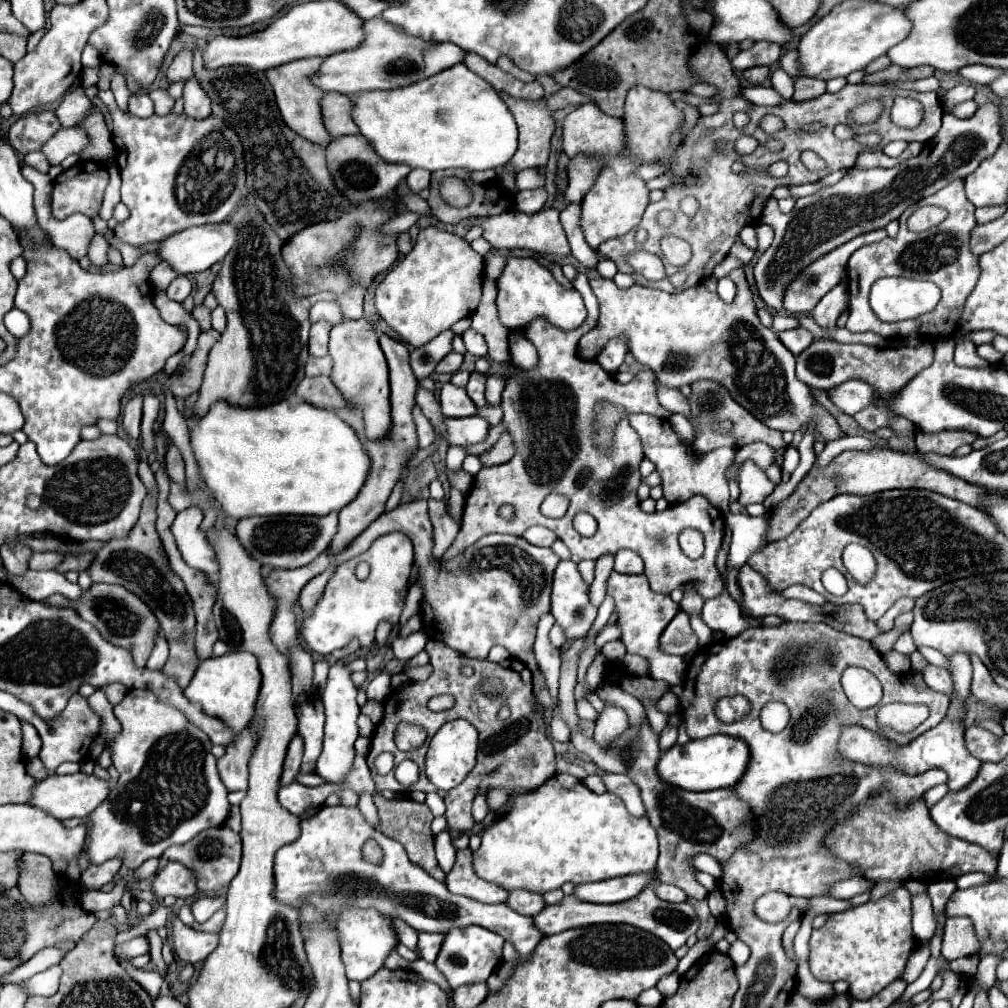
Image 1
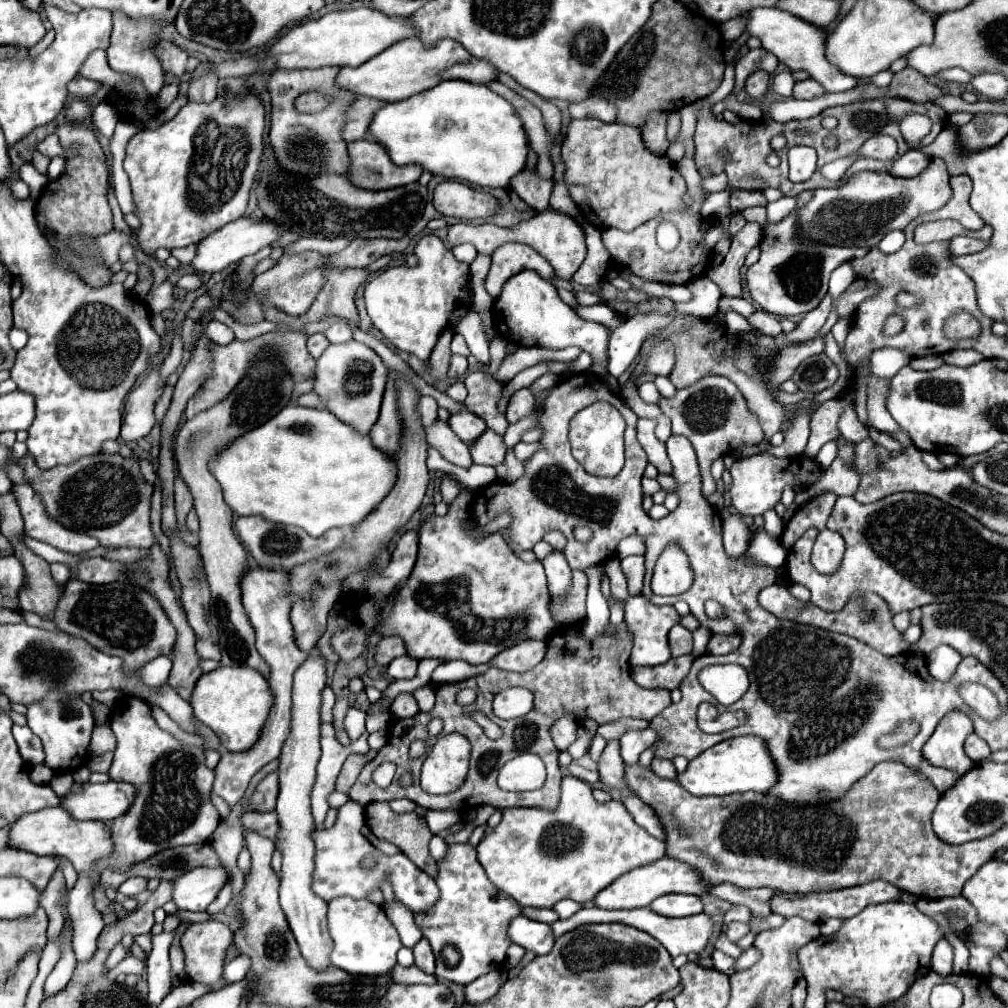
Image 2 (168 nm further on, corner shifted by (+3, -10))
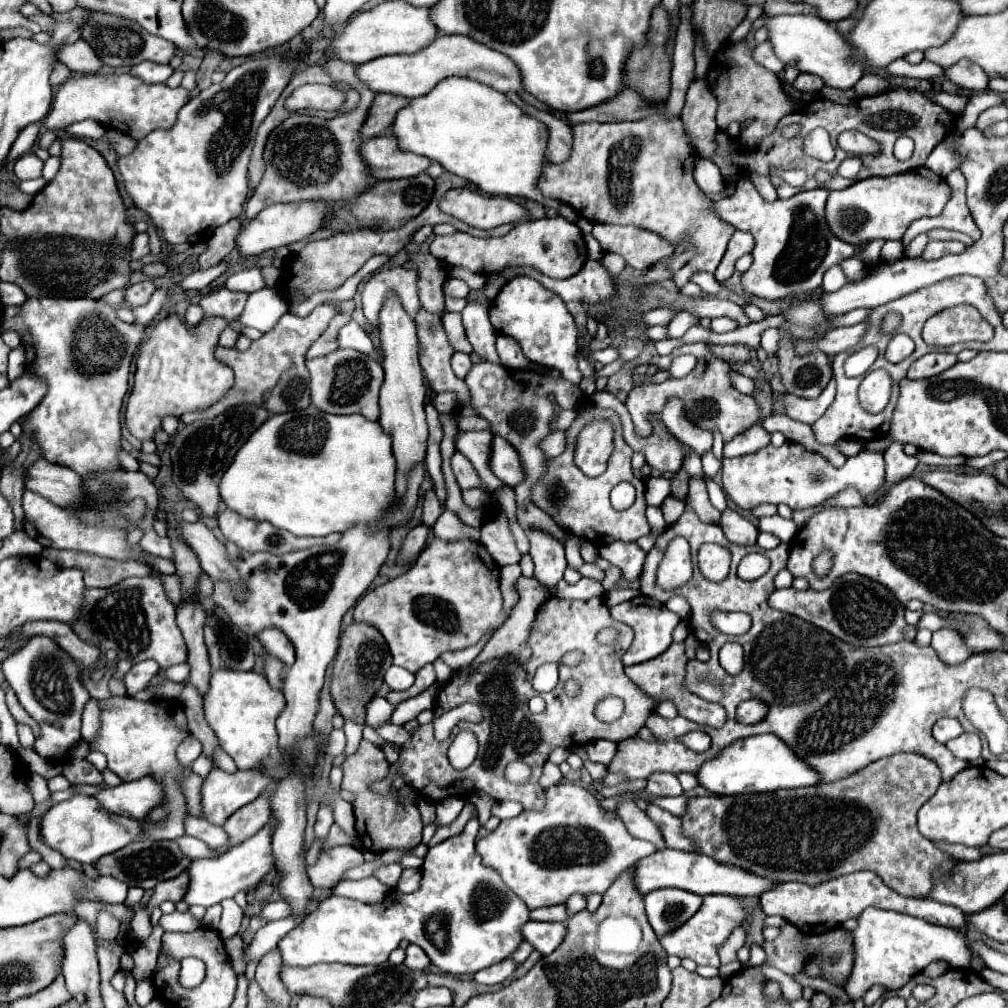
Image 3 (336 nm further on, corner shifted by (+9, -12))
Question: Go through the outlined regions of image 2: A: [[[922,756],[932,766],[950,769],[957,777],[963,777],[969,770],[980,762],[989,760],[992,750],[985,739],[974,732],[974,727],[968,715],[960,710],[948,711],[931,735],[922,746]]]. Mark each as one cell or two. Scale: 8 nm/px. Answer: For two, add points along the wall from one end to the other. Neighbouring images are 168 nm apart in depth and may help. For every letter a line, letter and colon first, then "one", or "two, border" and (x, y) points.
A: two, border (973, 731), (963, 742), (963, 750), (974, 764)

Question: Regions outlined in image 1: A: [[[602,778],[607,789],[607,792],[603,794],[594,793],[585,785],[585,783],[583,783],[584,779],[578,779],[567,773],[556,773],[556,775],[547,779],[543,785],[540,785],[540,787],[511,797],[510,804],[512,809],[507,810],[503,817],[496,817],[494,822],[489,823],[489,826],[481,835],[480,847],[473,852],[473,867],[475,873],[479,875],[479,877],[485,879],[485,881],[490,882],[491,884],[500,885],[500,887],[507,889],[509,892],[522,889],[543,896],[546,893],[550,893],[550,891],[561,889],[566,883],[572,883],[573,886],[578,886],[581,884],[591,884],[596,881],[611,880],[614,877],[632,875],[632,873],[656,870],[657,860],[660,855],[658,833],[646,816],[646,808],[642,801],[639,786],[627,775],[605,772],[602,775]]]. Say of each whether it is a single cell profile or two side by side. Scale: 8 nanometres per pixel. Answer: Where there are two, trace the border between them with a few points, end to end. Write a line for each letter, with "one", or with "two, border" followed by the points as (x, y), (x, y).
A: two, border (607, 792), (614, 792), (623, 801), (624, 806), (635, 816), (646, 816)

